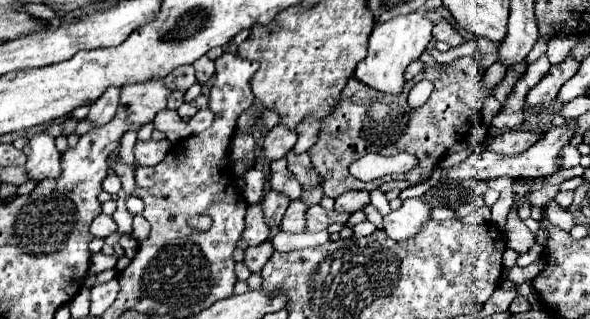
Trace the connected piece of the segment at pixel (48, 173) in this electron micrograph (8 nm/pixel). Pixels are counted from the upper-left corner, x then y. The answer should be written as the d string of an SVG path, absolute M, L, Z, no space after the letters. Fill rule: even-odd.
M39 132L37 136L33 136L27 142L23 152L27 154L25 172L27 172L29 180L43 182L43 180L57 180L59 178L61 158L55 148L55 140L51 136L47 136L45 132Z

